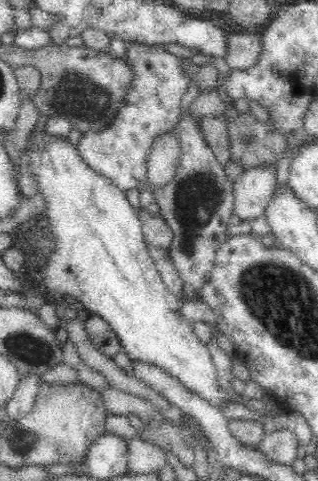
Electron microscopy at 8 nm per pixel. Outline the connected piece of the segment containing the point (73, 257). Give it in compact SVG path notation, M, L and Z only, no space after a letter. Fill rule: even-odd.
M38 132L27 146L32 170L39 180L39 189L47 200L45 216L51 218L60 243L56 260L49 265L49 269L41 271L45 297L58 295L81 303L92 315L96 314L110 326L120 351L129 360L161 369L165 375L177 379L190 393L195 393L215 409L225 411L229 403L235 403L237 395L232 387L221 385L208 345L197 337L194 323L181 313L180 301L163 284L157 266L146 251L141 222L135 216L125 192L83 164L76 147L66 139L46 137Z

